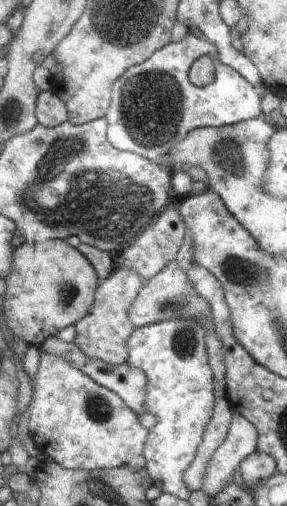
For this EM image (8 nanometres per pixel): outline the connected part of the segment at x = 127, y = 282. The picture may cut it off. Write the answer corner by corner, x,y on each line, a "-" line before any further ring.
117,267
105,280
100,281
99,288
95,293
94,308
75,325
77,338
75,344
87,352
91,358
101,359
105,364
119,365
129,360
128,342
131,333
134,332
134,323
129,316
130,306
137,300
141,292
142,276
135,274
133,270
125,267

